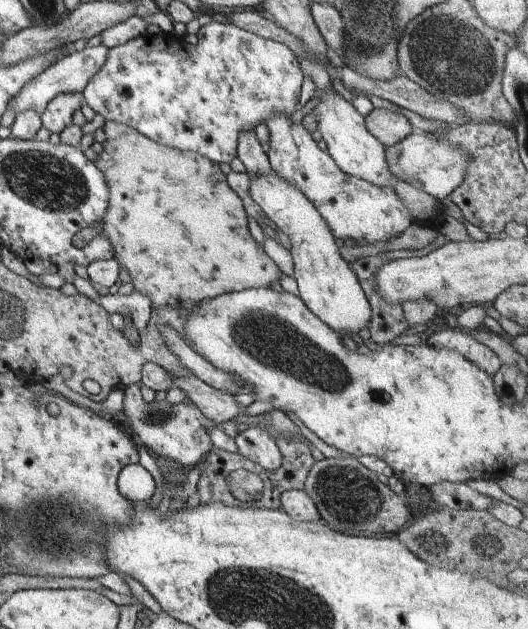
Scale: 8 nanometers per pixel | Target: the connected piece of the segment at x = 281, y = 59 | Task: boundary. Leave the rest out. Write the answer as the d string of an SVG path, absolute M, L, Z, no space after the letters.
M212 21L211 24L201 27L197 34L199 42L193 46L184 40L184 36L177 36L171 33L160 33L158 35L144 34L133 38L130 42L112 47L109 50L105 65L93 76L93 79L85 91L83 102L89 105L96 114L106 118L106 122L124 123L129 127L135 128L142 136L153 140L161 145L166 145L181 151L192 151L198 153L204 158L209 158L209 161L219 165L220 162L230 163L237 156L237 144L240 133L245 129L254 130L255 126L260 123L266 123L275 113L285 113L293 115L300 107L300 93L302 85L305 82L305 77L301 71L298 58L285 45L278 41L265 39L251 32L242 30L232 23L217 23Z

